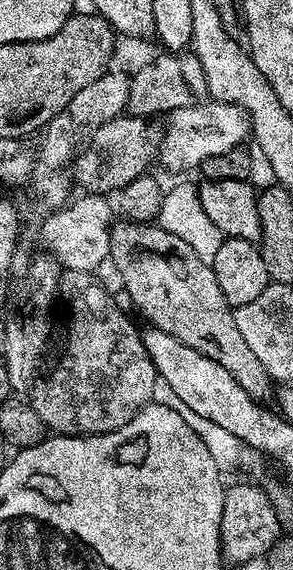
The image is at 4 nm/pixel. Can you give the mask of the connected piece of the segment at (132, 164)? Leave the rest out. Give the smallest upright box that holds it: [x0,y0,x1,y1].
[72,115,164,195]

